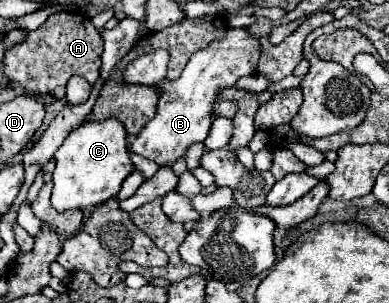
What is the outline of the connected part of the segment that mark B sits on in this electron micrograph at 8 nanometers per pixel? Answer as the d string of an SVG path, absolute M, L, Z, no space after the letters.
M228 28L226 36L214 40L204 50L192 54L190 62L182 70L182 76L174 82L168 82L166 68L168 68L168 52L156 50L148 52L136 60L132 60L122 70L122 84L144 84L158 88L158 110L156 116L144 126L144 130L134 138L132 152L154 160L158 166L172 166L176 160L186 156L186 150L196 144L204 142L212 118L212 104L216 102L220 90L234 86L242 76L256 74L256 64L260 58L260 40L256 34L248 32L246 28Z

